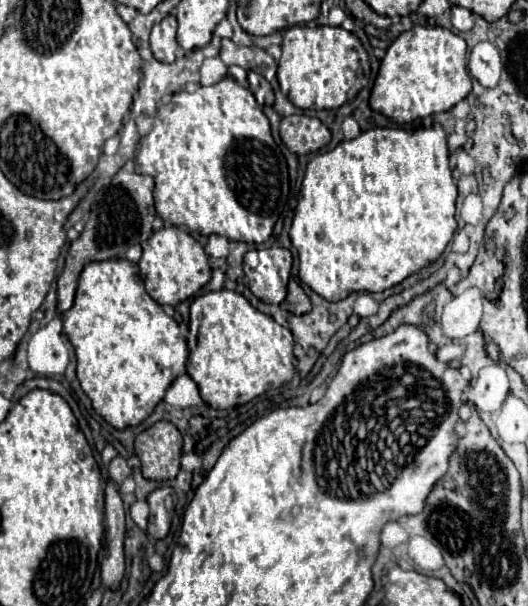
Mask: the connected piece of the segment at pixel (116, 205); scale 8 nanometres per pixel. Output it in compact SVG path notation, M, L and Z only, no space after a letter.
M122 168L112 178L110 186L104 192L98 194L80 238L70 244L64 272L58 278L58 312L60 314L70 310L70 306L74 304L78 276L80 276L80 272L82 272L82 268L86 264L124 256L124 252L130 246L140 244L140 242L150 238L150 234L152 234L152 220L156 218L152 190L154 190L154 180L150 176L126 172Z

